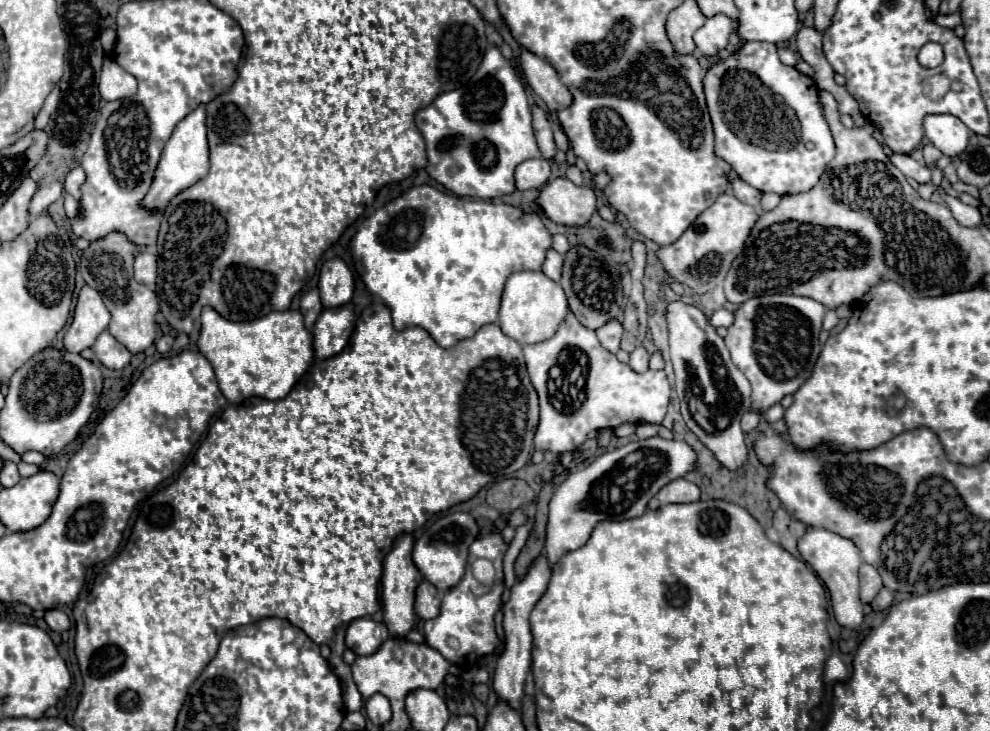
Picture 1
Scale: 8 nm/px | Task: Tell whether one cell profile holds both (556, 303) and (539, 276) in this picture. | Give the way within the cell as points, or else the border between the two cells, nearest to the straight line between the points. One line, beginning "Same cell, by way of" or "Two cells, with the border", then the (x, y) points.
Same cell, by way of (542, 293)

